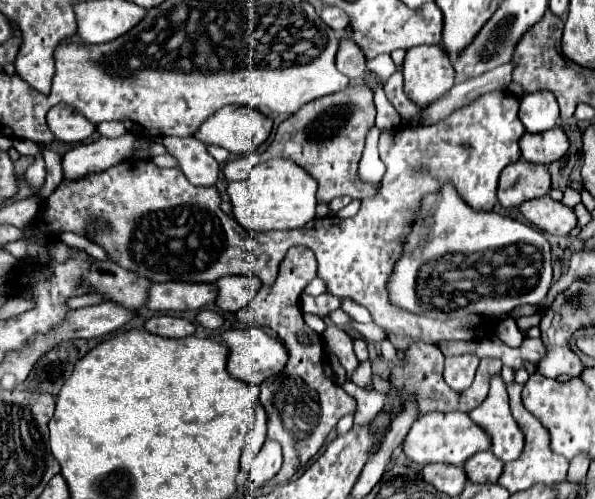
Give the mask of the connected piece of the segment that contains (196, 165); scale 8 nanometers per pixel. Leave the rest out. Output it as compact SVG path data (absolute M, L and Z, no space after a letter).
M161 136L155 142L163 144L167 152L179 162L179 168L187 176L187 180L195 186L213 186L217 182L219 164L207 152L207 146L193 138L177 138L177 136Z

